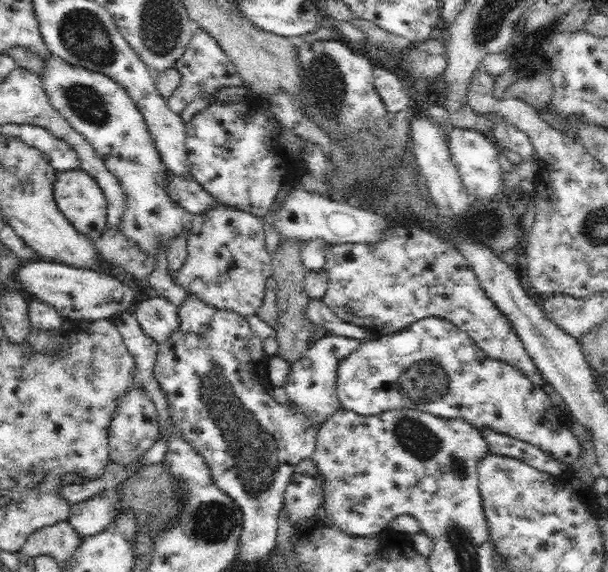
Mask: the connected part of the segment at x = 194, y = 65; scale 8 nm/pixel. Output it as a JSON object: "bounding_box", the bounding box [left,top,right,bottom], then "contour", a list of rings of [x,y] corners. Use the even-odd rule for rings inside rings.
{"bounding_box":[166,27,248,115],"contour":[[[195,27],[193,37],[187,44],[185,53],[178,59],[174,68],[180,74],[181,82],[166,100],[169,109],[179,115],[187,105],[197,99],[197,96],[207,94],[213,98],[219,89],[231,86],[245,86],[248,89],[245,82],[242,81],[241,75],[237,72],[236,66],[221,49],[218,41],[211,37],[210,33],[198,27]]]}

